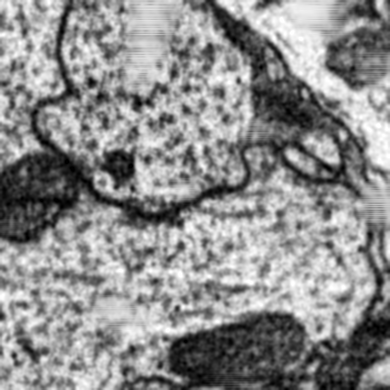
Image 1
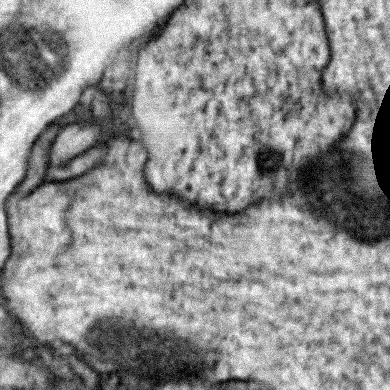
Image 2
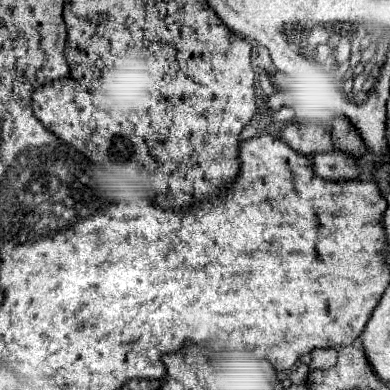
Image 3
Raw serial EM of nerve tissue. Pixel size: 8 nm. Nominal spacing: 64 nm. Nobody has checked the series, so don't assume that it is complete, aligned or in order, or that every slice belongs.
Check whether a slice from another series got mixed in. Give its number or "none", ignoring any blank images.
none

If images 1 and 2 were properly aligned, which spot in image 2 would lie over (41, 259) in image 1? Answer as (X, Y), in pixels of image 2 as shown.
(348, 259)

